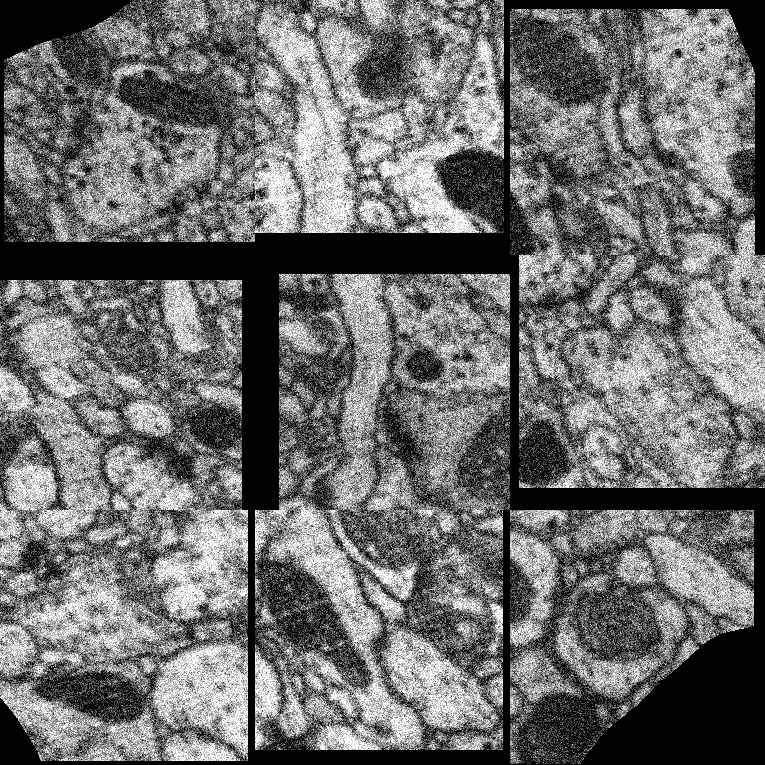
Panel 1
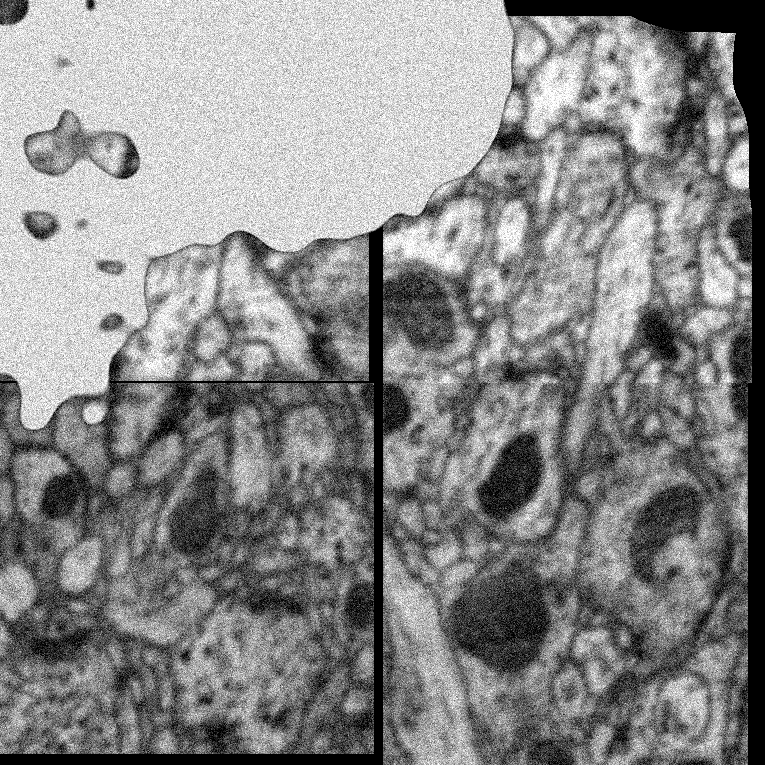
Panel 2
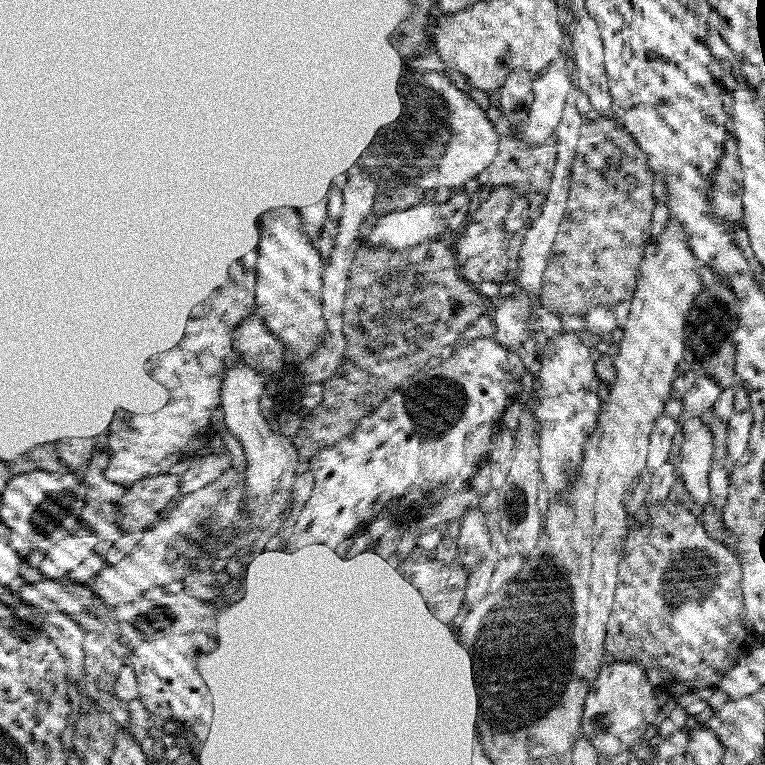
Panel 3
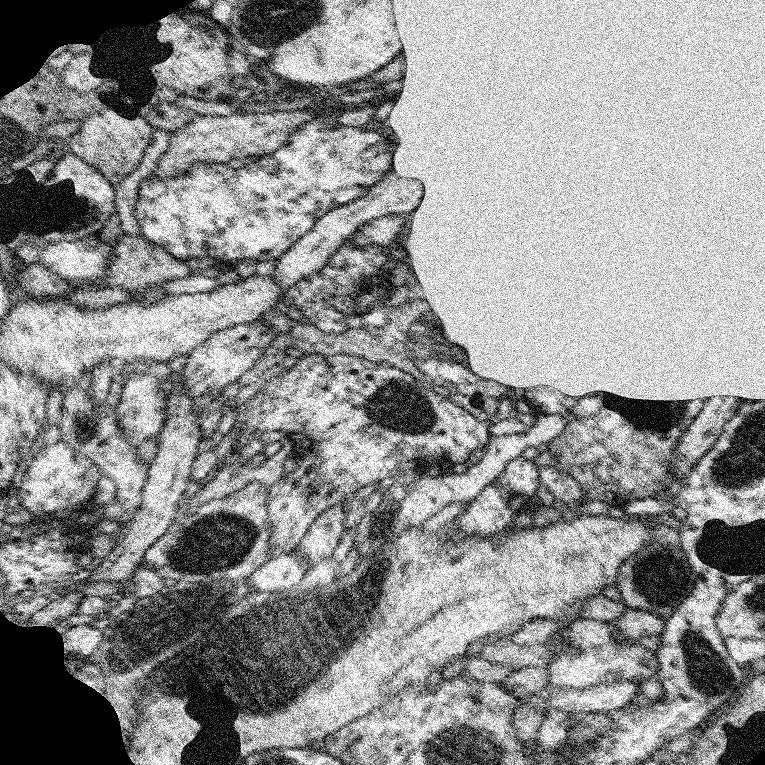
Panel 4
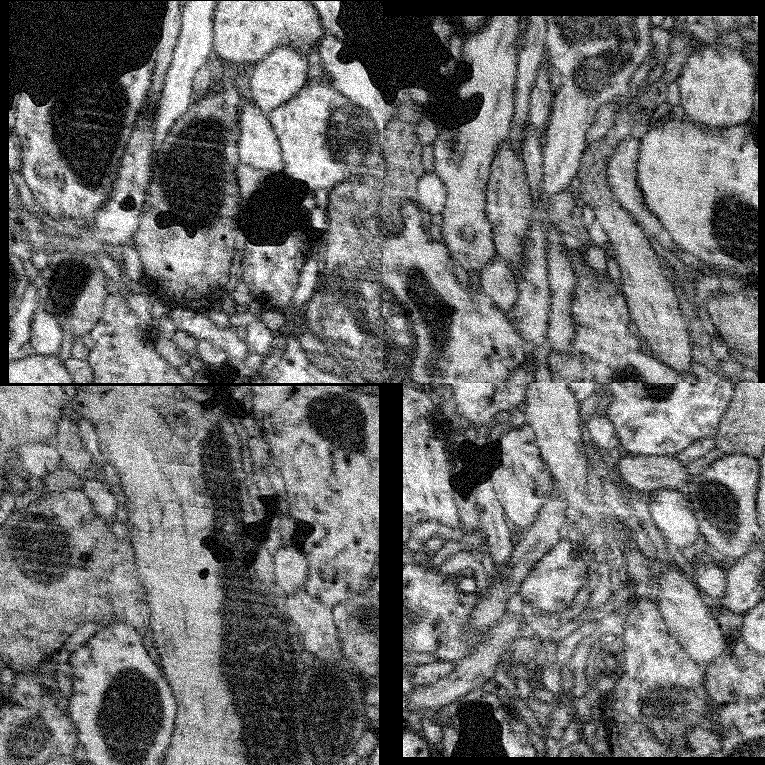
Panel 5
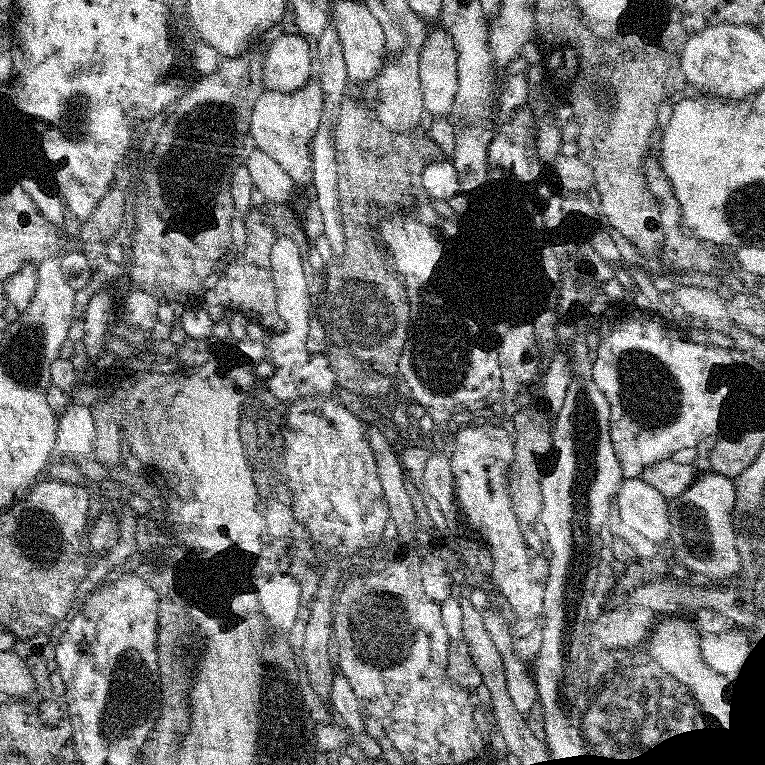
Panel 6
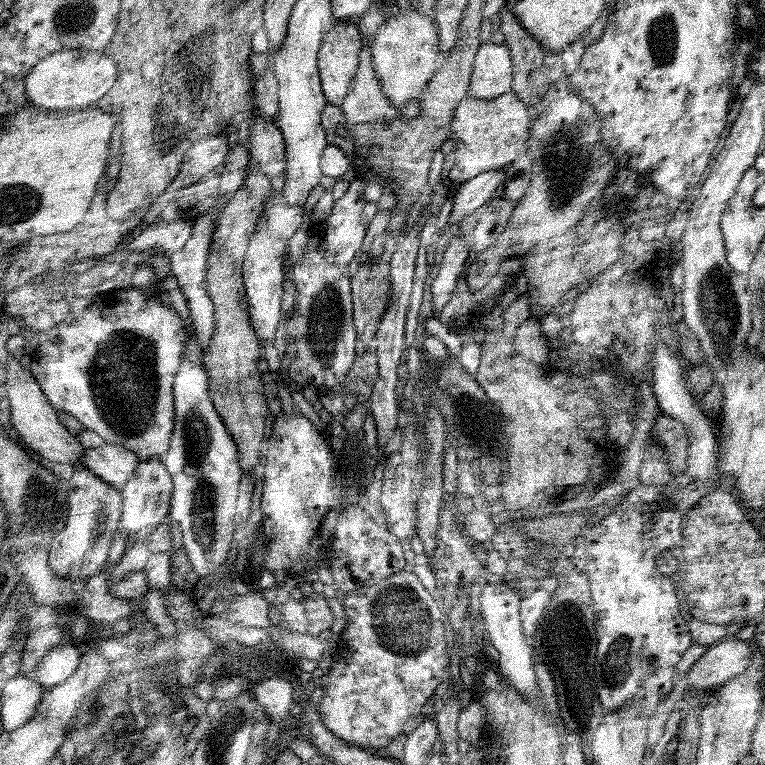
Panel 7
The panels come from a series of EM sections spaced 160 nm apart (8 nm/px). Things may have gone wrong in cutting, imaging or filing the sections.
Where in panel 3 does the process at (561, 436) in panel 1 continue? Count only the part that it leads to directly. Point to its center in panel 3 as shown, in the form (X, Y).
(425, 221)

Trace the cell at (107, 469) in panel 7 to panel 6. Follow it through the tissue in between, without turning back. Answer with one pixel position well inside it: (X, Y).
(671, 479)

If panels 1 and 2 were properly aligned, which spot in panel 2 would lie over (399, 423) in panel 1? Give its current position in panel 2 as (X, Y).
(333, 352)

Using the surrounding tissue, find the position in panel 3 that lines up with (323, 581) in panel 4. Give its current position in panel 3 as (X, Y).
(506, 571)

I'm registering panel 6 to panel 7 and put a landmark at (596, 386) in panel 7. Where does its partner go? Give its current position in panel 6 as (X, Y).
(147, 378)

